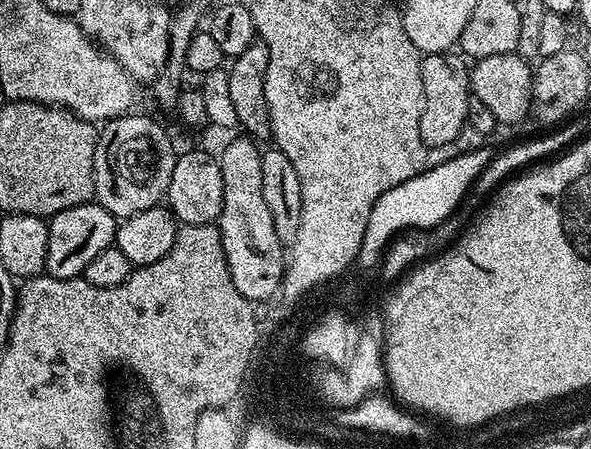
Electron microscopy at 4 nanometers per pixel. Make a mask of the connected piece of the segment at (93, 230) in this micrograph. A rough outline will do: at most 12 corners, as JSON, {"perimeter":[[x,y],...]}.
{"perimeter":[[90,201],[55,213],[45,271],[84,276],[119,220]]}

